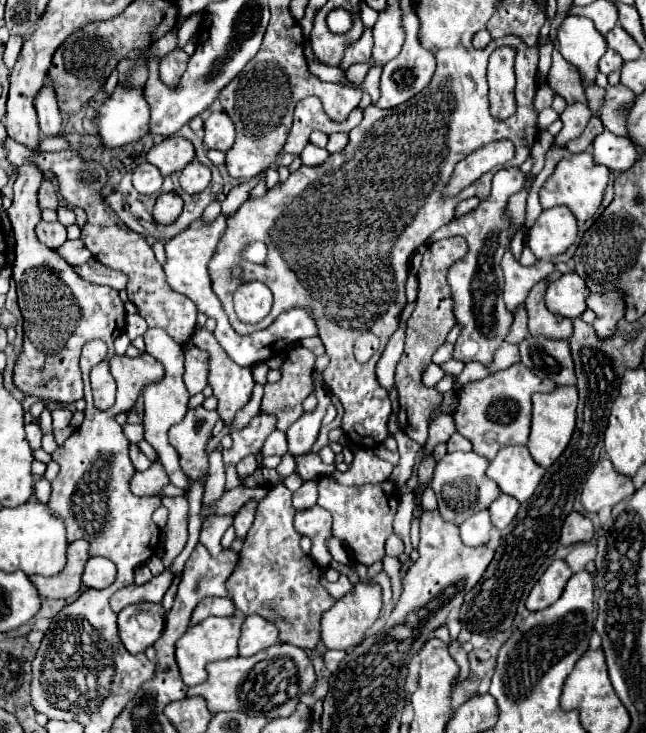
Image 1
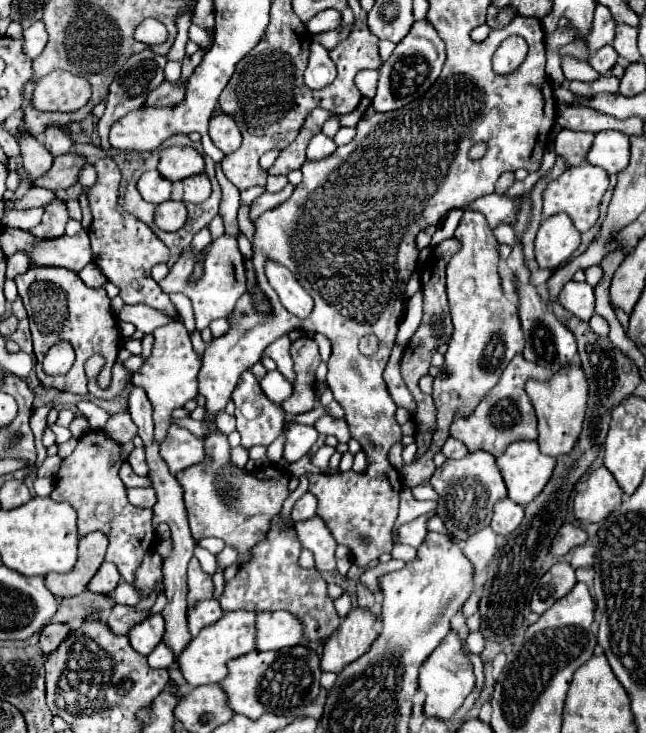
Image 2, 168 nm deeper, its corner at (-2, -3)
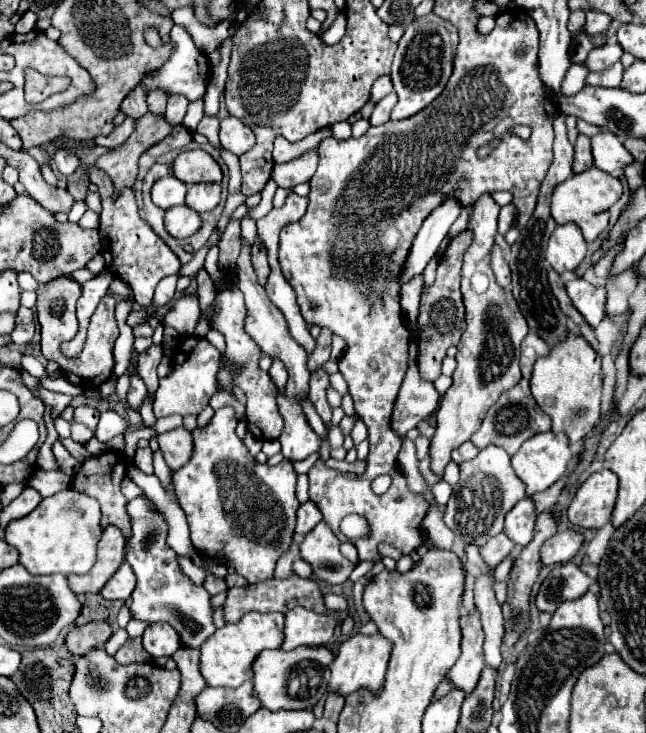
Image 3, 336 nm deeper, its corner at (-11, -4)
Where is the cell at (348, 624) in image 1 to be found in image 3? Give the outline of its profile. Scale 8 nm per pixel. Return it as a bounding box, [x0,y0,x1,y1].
[329,634,391,696]

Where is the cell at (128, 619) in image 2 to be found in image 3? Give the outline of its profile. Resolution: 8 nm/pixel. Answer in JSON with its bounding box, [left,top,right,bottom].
[115,638,151,664]

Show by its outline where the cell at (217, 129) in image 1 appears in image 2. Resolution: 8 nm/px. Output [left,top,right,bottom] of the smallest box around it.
[210,113,242,155]

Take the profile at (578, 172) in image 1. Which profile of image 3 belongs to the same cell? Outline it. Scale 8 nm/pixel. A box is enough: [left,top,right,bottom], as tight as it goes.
[551,168,623,242]

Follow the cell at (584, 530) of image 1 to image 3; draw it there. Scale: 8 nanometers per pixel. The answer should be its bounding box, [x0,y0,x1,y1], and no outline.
[541,528,583,564]

